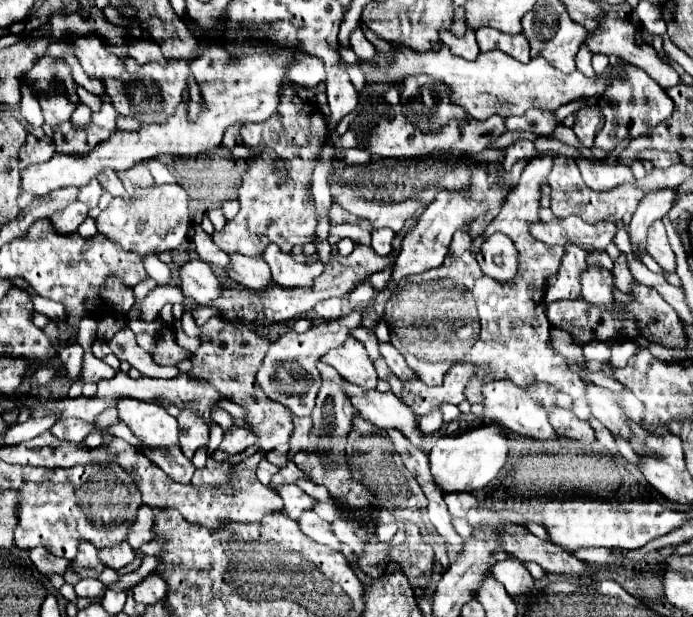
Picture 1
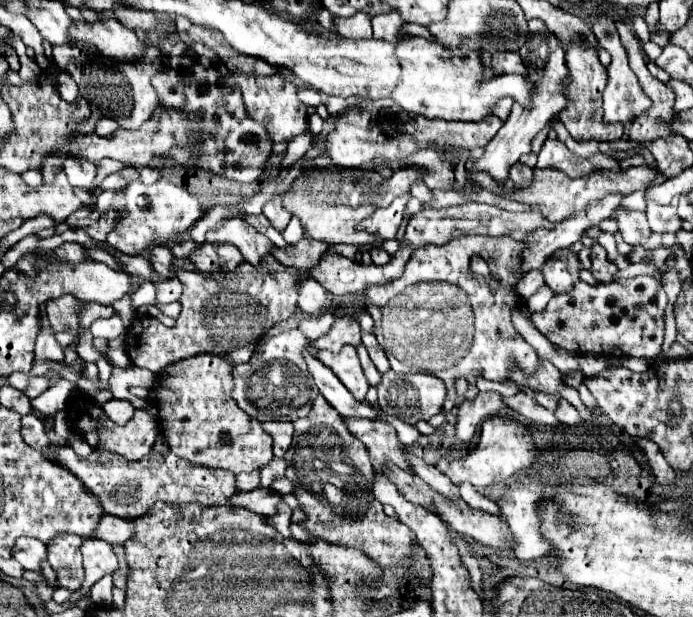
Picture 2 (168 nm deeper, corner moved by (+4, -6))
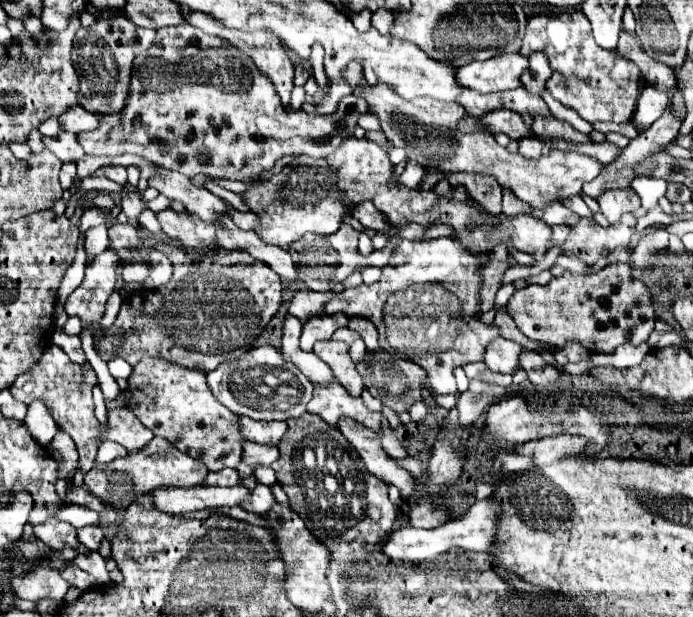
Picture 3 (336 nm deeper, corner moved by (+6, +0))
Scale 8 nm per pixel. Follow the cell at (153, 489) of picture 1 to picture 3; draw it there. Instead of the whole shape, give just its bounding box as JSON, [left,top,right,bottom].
[84,438,208,508]

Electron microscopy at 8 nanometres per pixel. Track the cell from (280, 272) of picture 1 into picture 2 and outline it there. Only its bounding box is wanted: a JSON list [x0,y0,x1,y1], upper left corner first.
[210,214,274,266]

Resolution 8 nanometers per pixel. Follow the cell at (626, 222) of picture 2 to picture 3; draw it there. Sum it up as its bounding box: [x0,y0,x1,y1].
[598,188,640,224]

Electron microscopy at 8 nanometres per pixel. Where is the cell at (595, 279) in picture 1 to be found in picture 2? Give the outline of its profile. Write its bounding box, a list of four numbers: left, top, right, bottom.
[540,248,580,292]

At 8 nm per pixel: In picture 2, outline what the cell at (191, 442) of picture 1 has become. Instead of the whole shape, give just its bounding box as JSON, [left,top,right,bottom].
[164,354,272,474]

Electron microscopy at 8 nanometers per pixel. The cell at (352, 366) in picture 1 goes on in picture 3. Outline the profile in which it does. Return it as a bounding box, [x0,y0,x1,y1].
[314,342,364,398]

